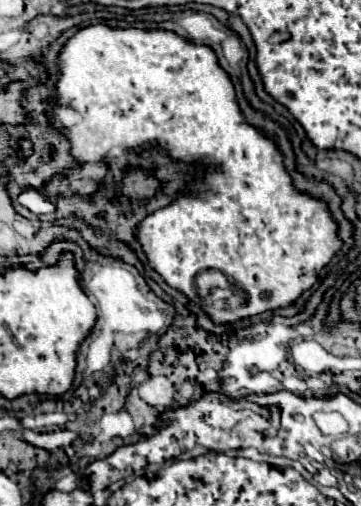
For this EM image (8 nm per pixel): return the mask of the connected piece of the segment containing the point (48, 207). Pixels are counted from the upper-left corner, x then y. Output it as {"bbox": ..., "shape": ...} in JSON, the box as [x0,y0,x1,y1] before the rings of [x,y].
{"bbox":[17,23,343,325],"shape":[[[95,23],[79,29],[61,47],[57,65],[57,98],[50,99],[49,113],[56,116],[59,108],[71,106],[70,101],[62,97],[77,97],[77,111],[83,113],[83,123],[75,125],[73,133],[68,133],[59,120],[55,120],[53,126],[67,137],[71,143],[71,155],[79,165],[67,169],[61,179],[51,179],[41,189],[25,189],[17,197],[23,207],[35,215],[53,213],[56,207],[51,198],[56,195],[92,194],[109,170],[104,159],[120,143],[127,144],[125,149],[159,149],[171,159],[201,165],[205,169],[205,177],[191,181],[189,195],[181,193],[173,203],[153,211],[137,225],[135,237],[141,243],[149,267],[155,269],[169,287],[181,291],[187,299],[197,303],[193,285],[197,271],[221,269],[233,285],[247,293],[247,299],[235,295],[229,289],[217,291],[211,299],[203,299],[203,311],[215,325],[229,325],[265,311],[291,307],[303,291],[315,285],[319,271],[329,265],[335,253],[343,247],[343,241],[337,233],[337,221],[329,213],[323,199],[305,195],[293,187],[293,179],[285,169],[285,157],[275,139],[263,135],[261,129],[245,121],[231,77],[219,65],[211,47],[191,43],[165,29],[121,29]]]}

